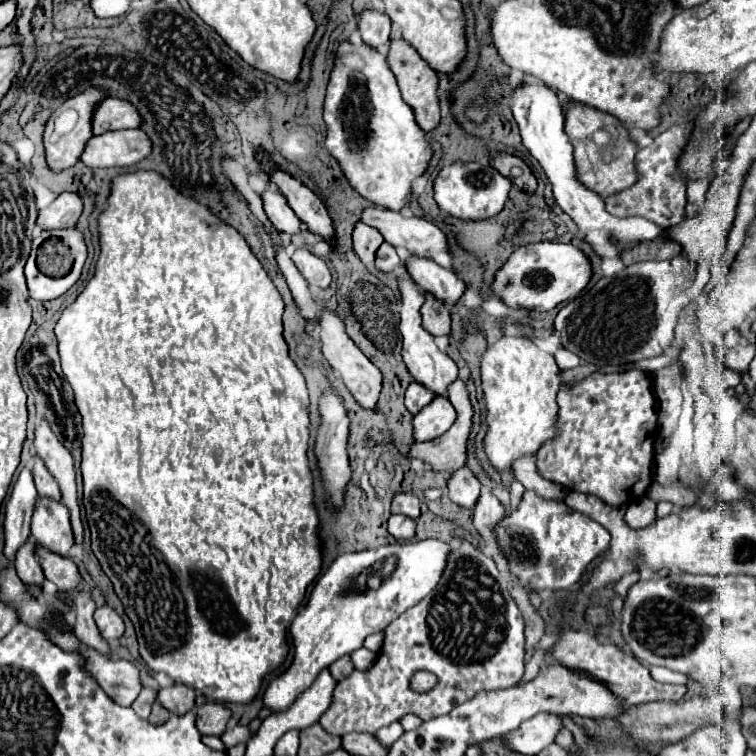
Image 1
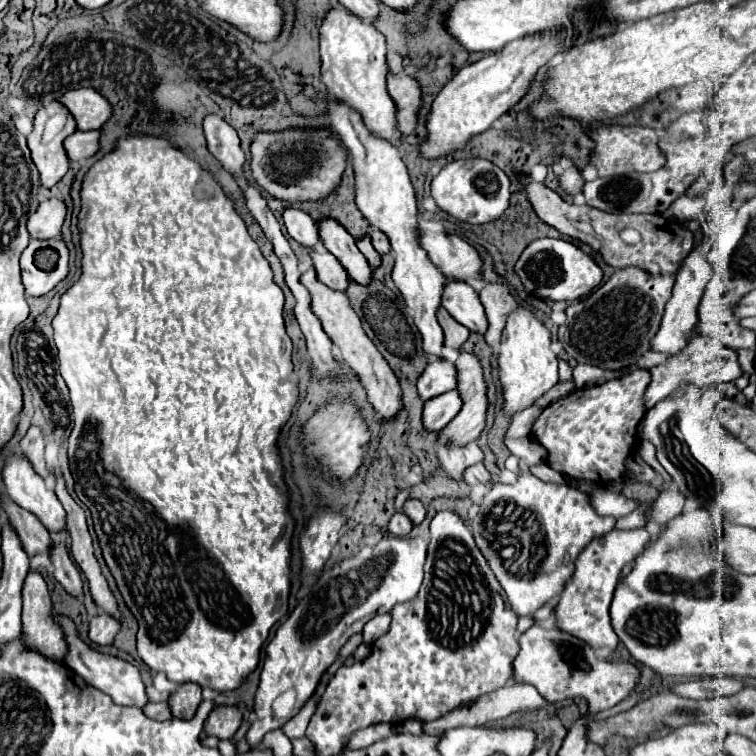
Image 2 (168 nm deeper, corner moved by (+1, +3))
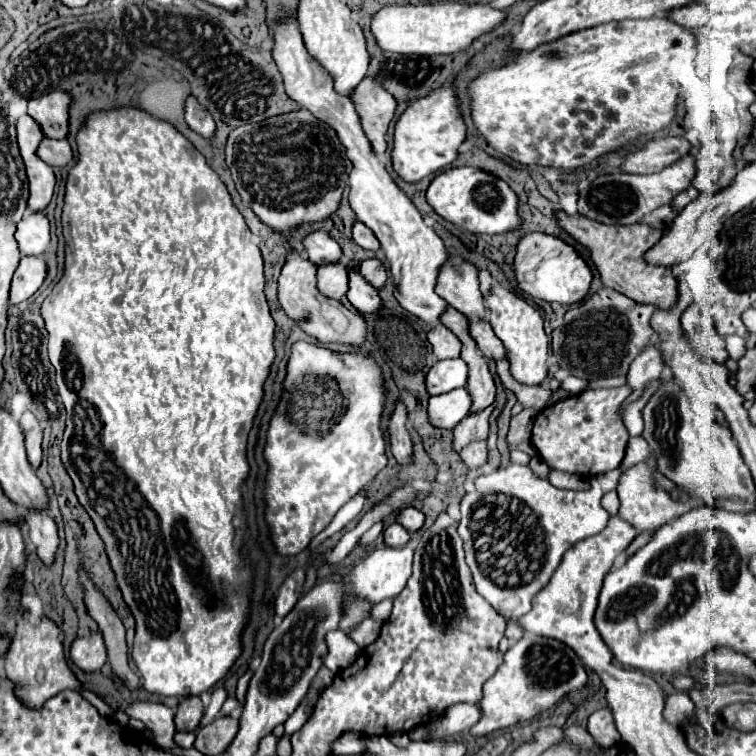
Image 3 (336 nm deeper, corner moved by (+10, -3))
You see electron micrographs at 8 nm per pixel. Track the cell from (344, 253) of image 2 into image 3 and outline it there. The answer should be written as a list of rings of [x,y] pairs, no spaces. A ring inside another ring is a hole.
[[[349,268],[349,302],[361,312],[361,314],[371,314],[377,312],[381,306],[381,298],[373,286],[361,278],[357,268]]]

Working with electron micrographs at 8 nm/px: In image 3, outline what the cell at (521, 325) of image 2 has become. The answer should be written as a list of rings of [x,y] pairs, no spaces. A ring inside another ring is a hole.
[[[501,284],[493,286],[489,298],[485,298],[489,312],[489,322],[493,332],[503,342],[509,360],[511,376],[523,386],[541,386],[547,378],[547,354],[549,354],[549,338],[543,330],[543,318],[534,306],[515,292],[505,290]]]

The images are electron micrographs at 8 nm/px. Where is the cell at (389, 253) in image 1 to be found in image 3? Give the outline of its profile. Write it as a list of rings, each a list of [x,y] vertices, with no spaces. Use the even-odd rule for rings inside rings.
[[[355,222],[355,226],[353,226],[353,240],[355,240],[361,248],[365,248],[365,250],[377,252],[377,250],[381,248],[379,242],[377,242],[377,238],[375,238],[375,234],[373,234],[365,224],[361,224],[361,222]]]

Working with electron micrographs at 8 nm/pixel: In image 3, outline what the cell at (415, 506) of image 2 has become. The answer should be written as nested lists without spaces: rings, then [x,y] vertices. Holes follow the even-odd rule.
[[[407,506],[407,508],[403,508],[403,510],[397,514],[397,522],[413,534],[413,532],[417,532],[417,530],[423,526],[425,516],[423,516],[423,512],[419,512],[417,508]]]

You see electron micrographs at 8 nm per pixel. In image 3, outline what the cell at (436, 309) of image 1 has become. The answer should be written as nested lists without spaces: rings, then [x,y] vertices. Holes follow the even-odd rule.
[[[441,322],[429,330],[427,334],[429,344],[433,346],[433,354],[443,360],[443,358],[457,358],[461,352],[461,342],[457,336],[451,334],[451,330],[447,326],[443,326]]]

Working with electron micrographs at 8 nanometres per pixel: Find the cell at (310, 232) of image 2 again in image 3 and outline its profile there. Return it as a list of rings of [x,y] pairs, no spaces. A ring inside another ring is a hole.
[[[323,230],[311,232],[303,238],[303,246],[307,250],[307,256],[313,264],[329,264],[329,262],[339,262],[343,252],[339,244]]]

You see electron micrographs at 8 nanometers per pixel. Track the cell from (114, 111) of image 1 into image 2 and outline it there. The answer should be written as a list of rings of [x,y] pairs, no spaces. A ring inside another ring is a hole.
[[[94,88],[68,90],[56,100],[74,116],[78,130],[98,130],[110,118],[106,100],[102,100],[102,96],[94,92]]]

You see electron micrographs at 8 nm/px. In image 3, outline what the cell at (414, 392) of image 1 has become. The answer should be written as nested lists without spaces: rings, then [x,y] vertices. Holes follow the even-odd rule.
[[[461,358],[439,360],[425,378],[431,396],[439,396],[455,388],[463,388],[465,382],[467,382],[467,364],[461,362]]]

